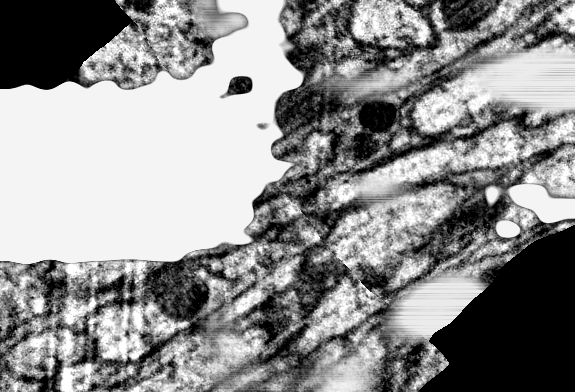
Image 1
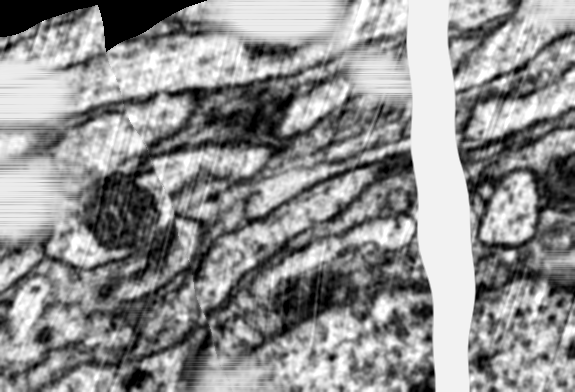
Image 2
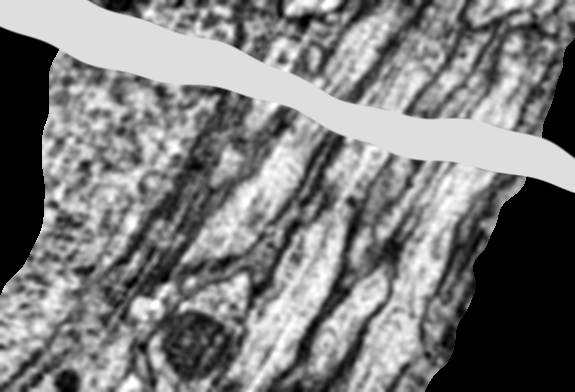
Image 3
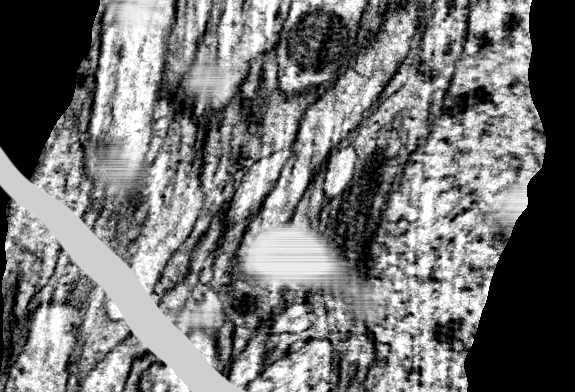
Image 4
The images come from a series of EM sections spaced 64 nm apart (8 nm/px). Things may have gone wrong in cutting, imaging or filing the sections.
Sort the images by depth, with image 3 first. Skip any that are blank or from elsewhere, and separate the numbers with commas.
3, 2, 4, 1

